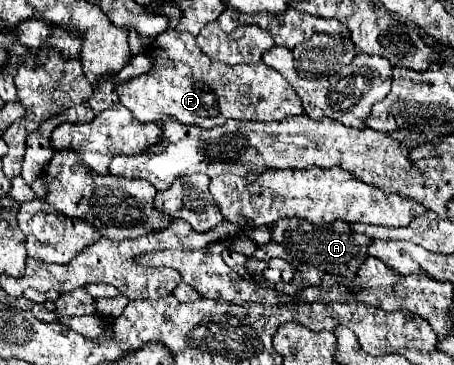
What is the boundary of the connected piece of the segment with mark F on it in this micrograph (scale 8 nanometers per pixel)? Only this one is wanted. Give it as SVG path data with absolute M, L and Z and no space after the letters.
M177 29L165 31L165 33L157 35L157 47L151 45L147 49L147 55L153 59L151 71L139 75L139 77L129 77L115 87L115 93L119 95L121 105L125 105L137 121L159 123L163 117L175 117L179 123L211 129L211 127L223 125L227 119L265 121L267 123L267 121L279 121L279 119L293 117L293 115L303 115L303 107L301 107L297 93L275 69L267 67L263 61L253 63L253 65L241 63L241 65L225 67L223 63L209 59L205 53L201 53L193 33L183 33Z

